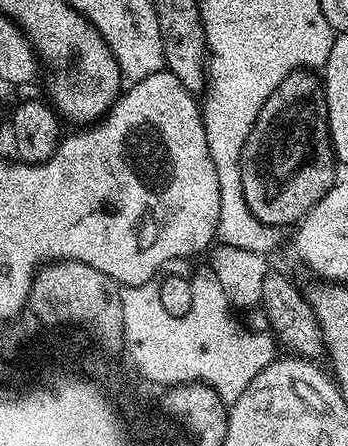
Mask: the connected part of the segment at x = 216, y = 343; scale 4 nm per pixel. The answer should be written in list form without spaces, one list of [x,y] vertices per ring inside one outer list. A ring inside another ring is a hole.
[[[197,268],[191,285],[191,310],[182,317],[168,314],[153,287],[126,293],[126,322],[134,358],[149,377],[160,381],[204,377],[222,395],[238,399],[252,379],[276,359],[275,340],[267,332],[242,331],[212,268]]]

